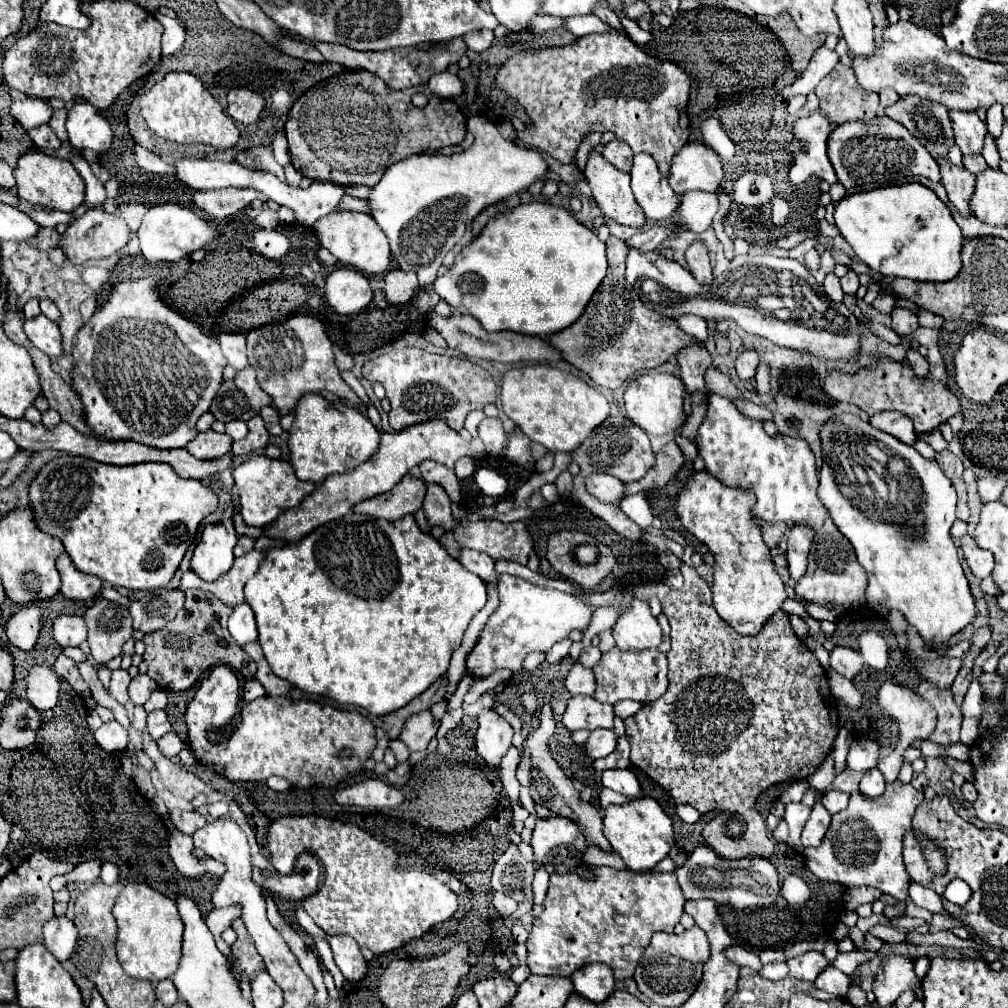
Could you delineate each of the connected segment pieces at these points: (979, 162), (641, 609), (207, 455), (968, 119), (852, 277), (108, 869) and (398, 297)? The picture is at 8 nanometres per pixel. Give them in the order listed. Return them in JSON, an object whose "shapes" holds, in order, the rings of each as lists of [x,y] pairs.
{"shapes":[[[[963,156],[963,166],[971,172],[971,174],[979,174],[987,168],[987,162],[983,160],[983,156]]],[[[635,598],[631,608],[617,620],[613,636],[619,648],[623,650],[643,650],[655,648],[661,644],[661,626],[651,614],[649,602]]],[[[207,430],[207,432],[197,434],[195,440],[191,440],[185,446],[185,450],[199,460],[215,460],[215,458],[221,458],[221,456],[229,454],[231,444],[233,444],[233,440],[227,434]]],[[[951,112],[951,128],[955,134],[955,144],[963,154],[981,154],[983,138],[987,134],[985,122],[979,120],[975,112]]],[[[847,272],[847,274],[841,278],[841,284],[843,284],[843,292],[845,292],[845,294],[855,296],[855,292],[857,292],[857,288],[859,288],[859,278],[857,278],[855,272]]],[[[103,862],[103,866],[101,866],[101,882],[115,884],[117,880],[119,880],[119,870],[111,862]]],[[[393,270],[385,278],[385,295],[391,305],[406,304],[417,294],[419,289],[420,286],[415,272]]]]}

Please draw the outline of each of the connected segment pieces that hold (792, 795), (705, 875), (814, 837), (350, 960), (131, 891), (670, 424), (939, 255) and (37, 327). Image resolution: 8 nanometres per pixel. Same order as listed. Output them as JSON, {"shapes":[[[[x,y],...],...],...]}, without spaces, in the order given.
{"shapes":[[[[793,782],[789,788],[785,788],[783,790],[783,794],[781,794],[781,802],[783,804],[789,804],[789,802],[801,802],[801,798],[803,798],[803,794],[805,794],[805,790],[807,788],[811,788],[807,782]]],[[[699,846],[683,866],[677,868],[677,878],[687,900],[713,898],[717,904],[731,904],[733,908],[771,906],[779,896],[779,876],[775,866],[759,856],[743,860],[727,860],[717,856],[709,846]]],[[[815,800],[813,808],[811,808],[811,816],[803,828],[803,834],[801,834],[801,842],[805,848],[809,846],[819,846],[827,828],[829,828],[829,822],[831,822],[831,814],[823,808],[823,804],[819,800]]],[[[343,934],[327,936],[327,942],[331,944],[333,960],[337,968],[343,972],[343,976],[351,982],[361,980],[367,972],[367,962],[359,952],[357,942],[351,936],[343,936]]],[[[133,882],[121,890],[113,906],[113,916],[117,920],[117,958],[123,970],[133,978],[149,982],[171,978],[179,966],[183,936],[183,922],[175,902],[147,884]]],[[[641,374],[637,376],[627,392],[625,392],[625,408],[627,416],[633,424],[639,424],[649,436],[663,436],[663,434],[673,434],[679,426],[685,422],[685,412],[683,412],[683,398],[685,398],[685,384],[679,376],[673,374]]],[[[917,182],[845,196],[835,208],[835,224],[855,254],[883,276],[947,282],[961,270],[961,228],[935,192]]],[[[43,314],[33,318],[33,320],[25,320],[25,334],[49,358],[61,358],[63,356],[63,350],[61,350],[63,338],[61,338],[59,326],[55,322],[51,322],[49,318],[45,318]]]]}

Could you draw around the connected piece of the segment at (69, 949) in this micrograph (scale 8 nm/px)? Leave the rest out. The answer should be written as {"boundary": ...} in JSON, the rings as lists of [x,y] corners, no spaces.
{"boundary":[[[53,916],[43,926],[43,936],[45,936],[47,950],[59,962],[69,960],[69,956],[73,954],[75,942],[77,942],[77,928],[75,928],[71,918],[67,918],[67,916]]]}

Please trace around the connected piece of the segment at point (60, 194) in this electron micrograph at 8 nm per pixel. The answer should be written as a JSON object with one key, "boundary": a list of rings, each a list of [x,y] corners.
{"boundary":[[[31,150],[17,160],[15,178],[17,178],[19,198],[23,198],[31,204],[43,206],[43,208],[73,212],[85,198],[85,184],[83,184],[79,172],[75,170],[75,166],[69,160],[45,154],[41,150]]]}

